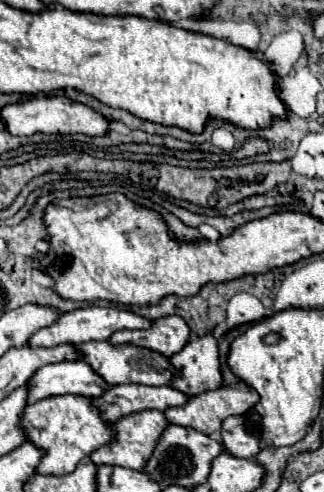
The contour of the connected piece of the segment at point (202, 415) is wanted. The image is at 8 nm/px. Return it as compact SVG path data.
M238 384L238 386L220 386L216 390L210 390L210 392L204 392L204 394L198 394L192 398L192 402L188 402L188 406L178 406L178 408L172 408L172 410L166 410L166 418L170 424L178 424L178 426L184 426L184 428L194 428L194 430L200 430L202 434L214 434L214 432L220 432L222 428L222 422L228 418L228 416L234 416L234 414L246 414L250 408L254 408L258 404L260 396L254 388L250 388L248 384Z

